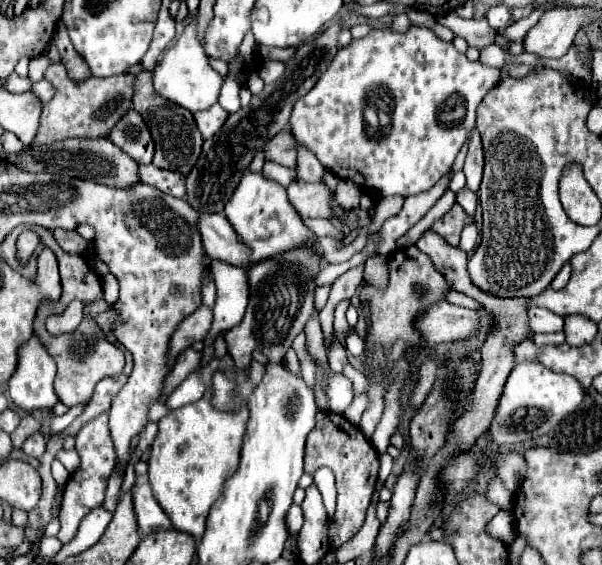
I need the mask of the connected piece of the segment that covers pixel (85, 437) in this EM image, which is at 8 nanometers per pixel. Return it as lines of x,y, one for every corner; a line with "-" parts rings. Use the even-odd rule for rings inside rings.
103,412
101,416
89,420
77,434
77,454
81,456
81,466
77,472
73,472
65,484
63,490
63,502
61,502
61,530
59,530
59,540
63,544
71,542
77,534
77,528
81,524
81,520
97,506
103,504
105,498
105,488
107,488
107,480
117,464
117,454
113,448
113,440
109,434
109,412

